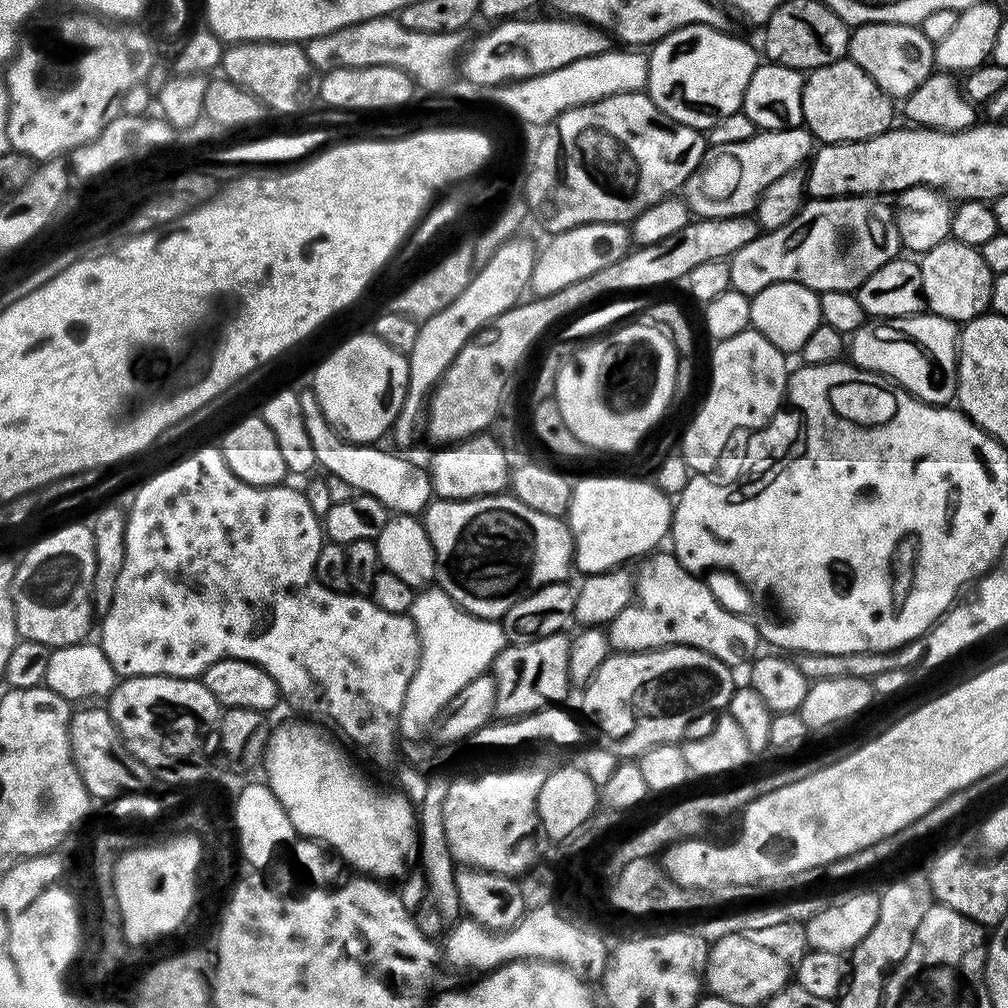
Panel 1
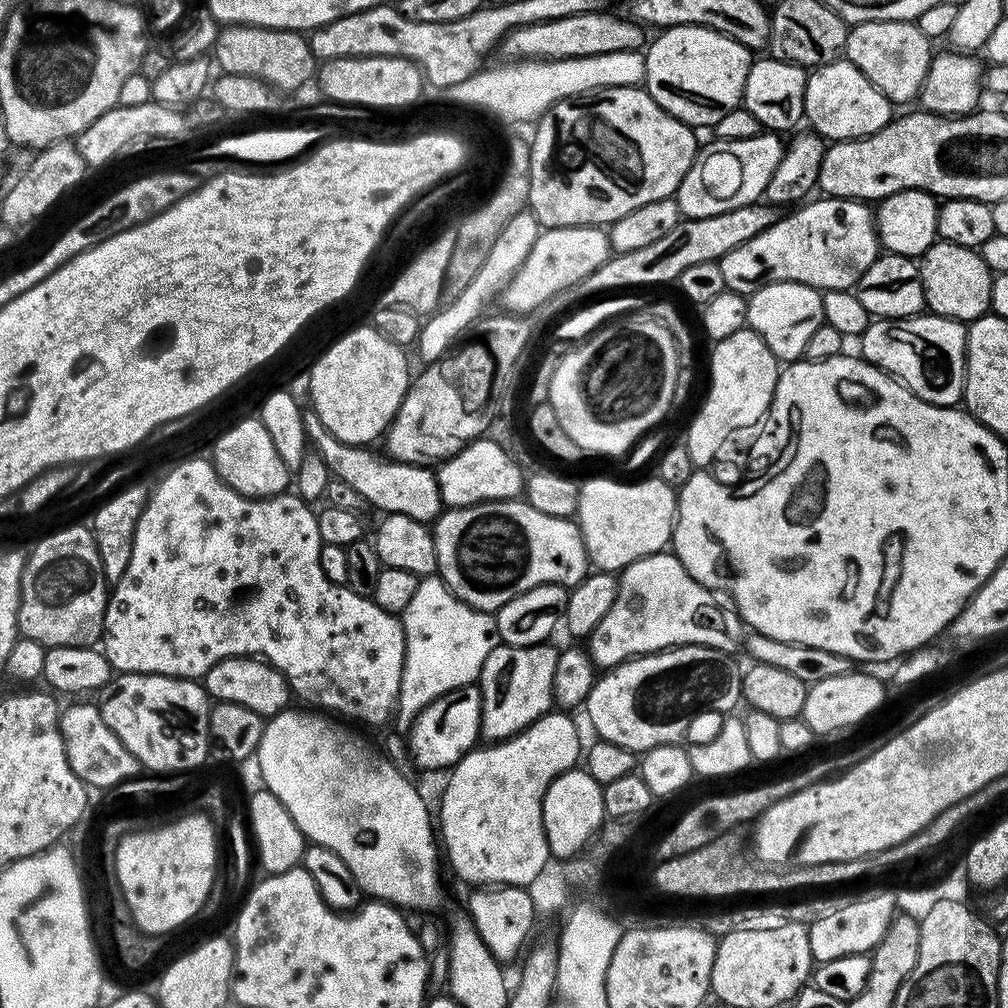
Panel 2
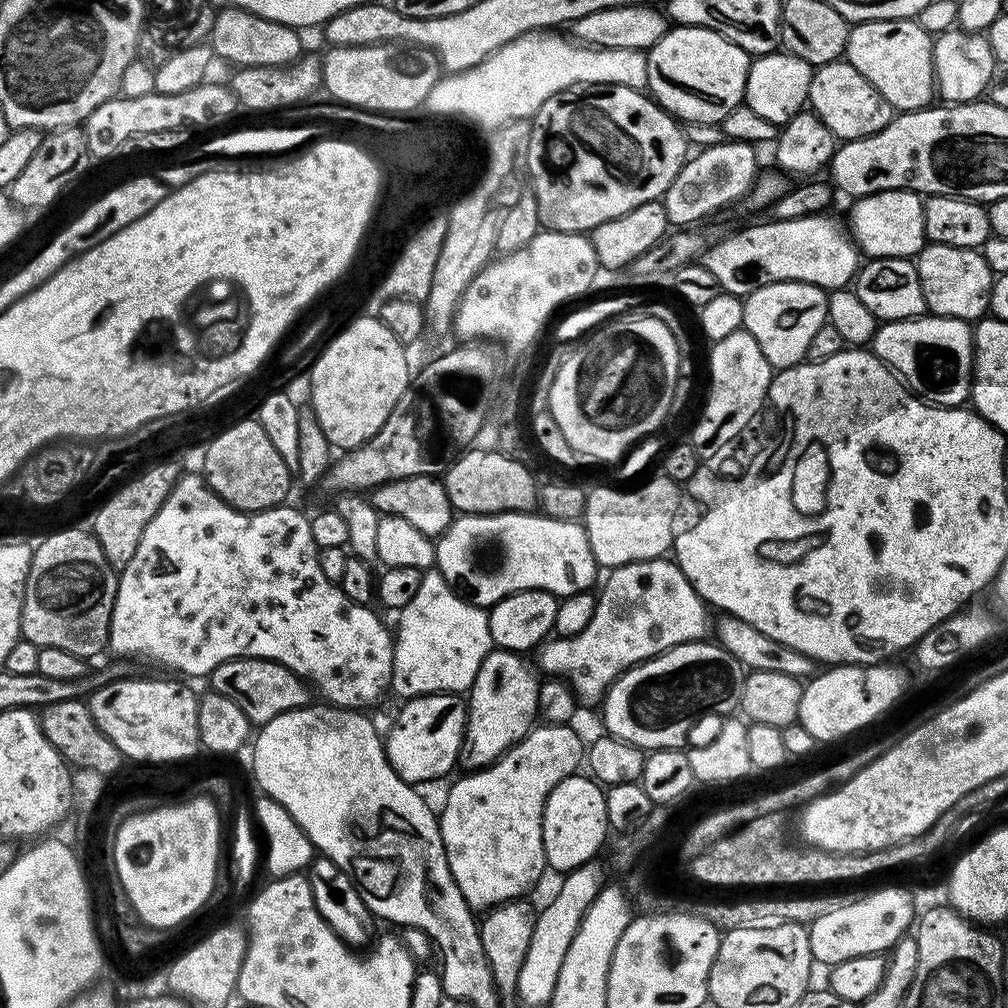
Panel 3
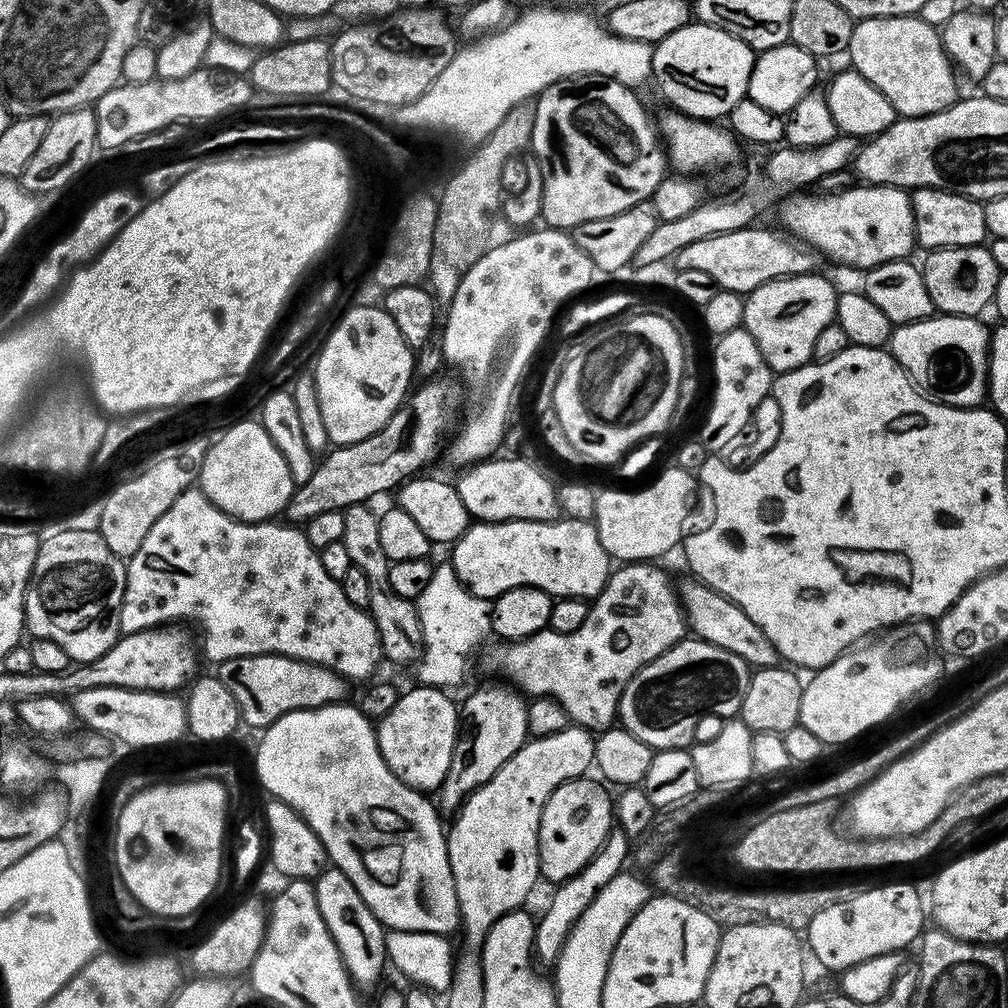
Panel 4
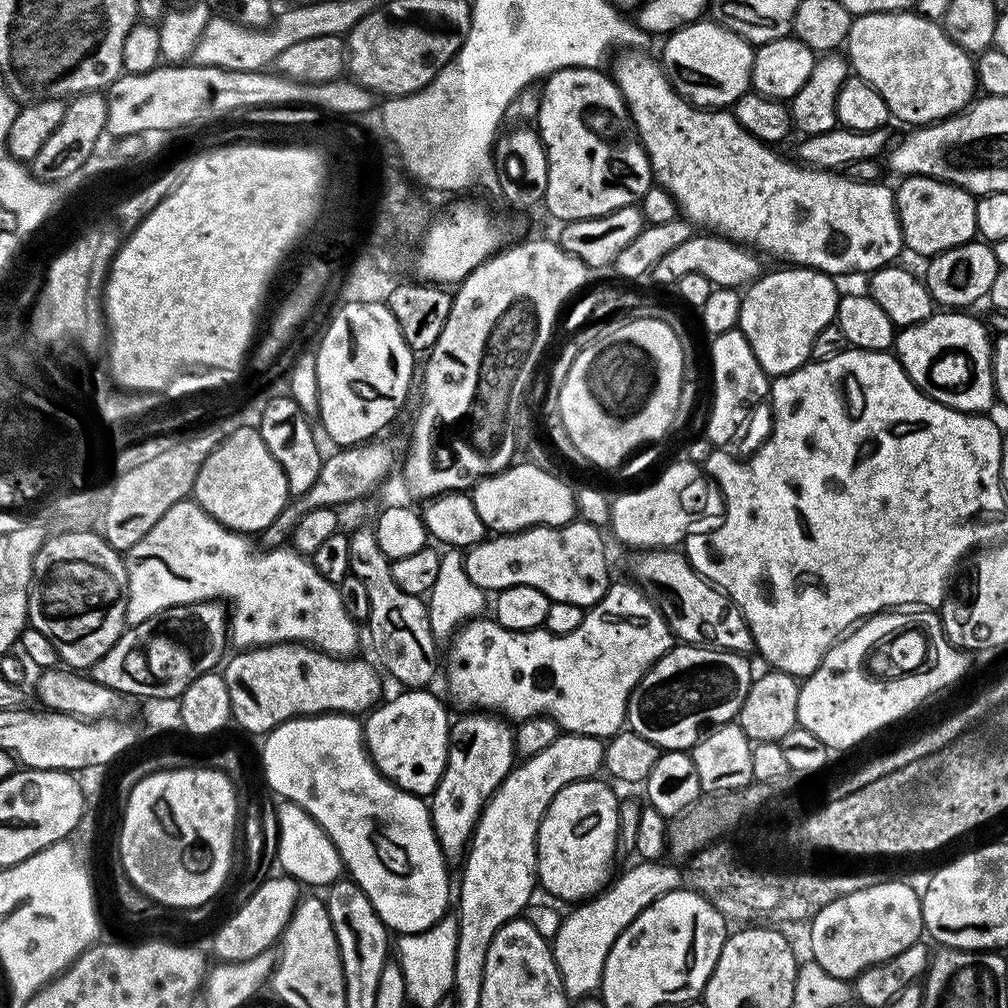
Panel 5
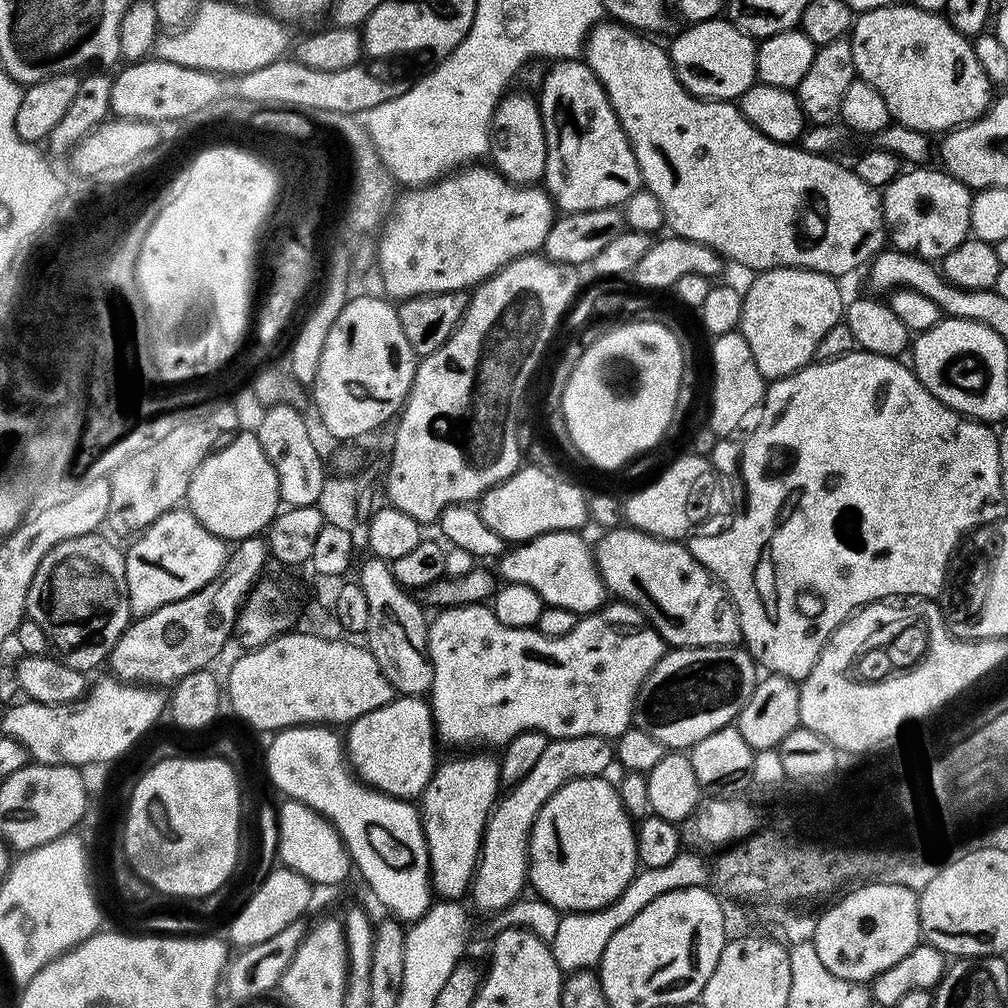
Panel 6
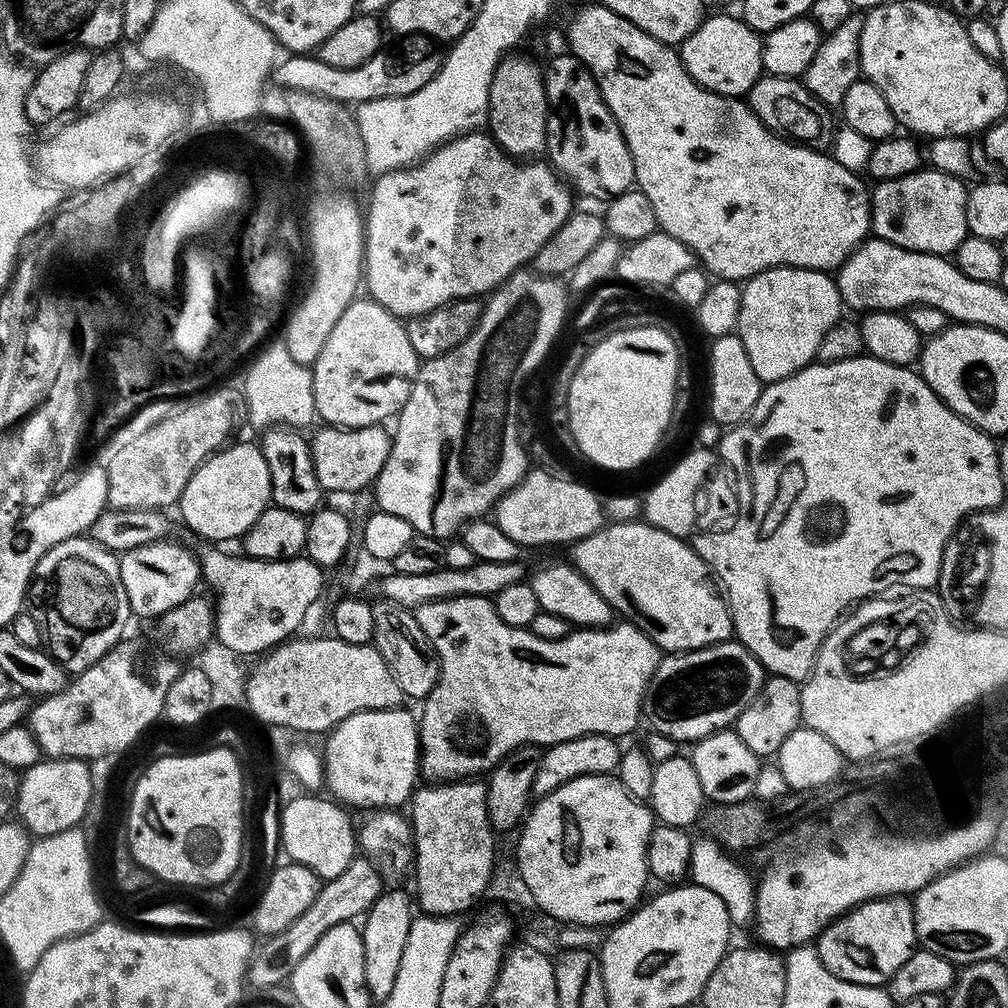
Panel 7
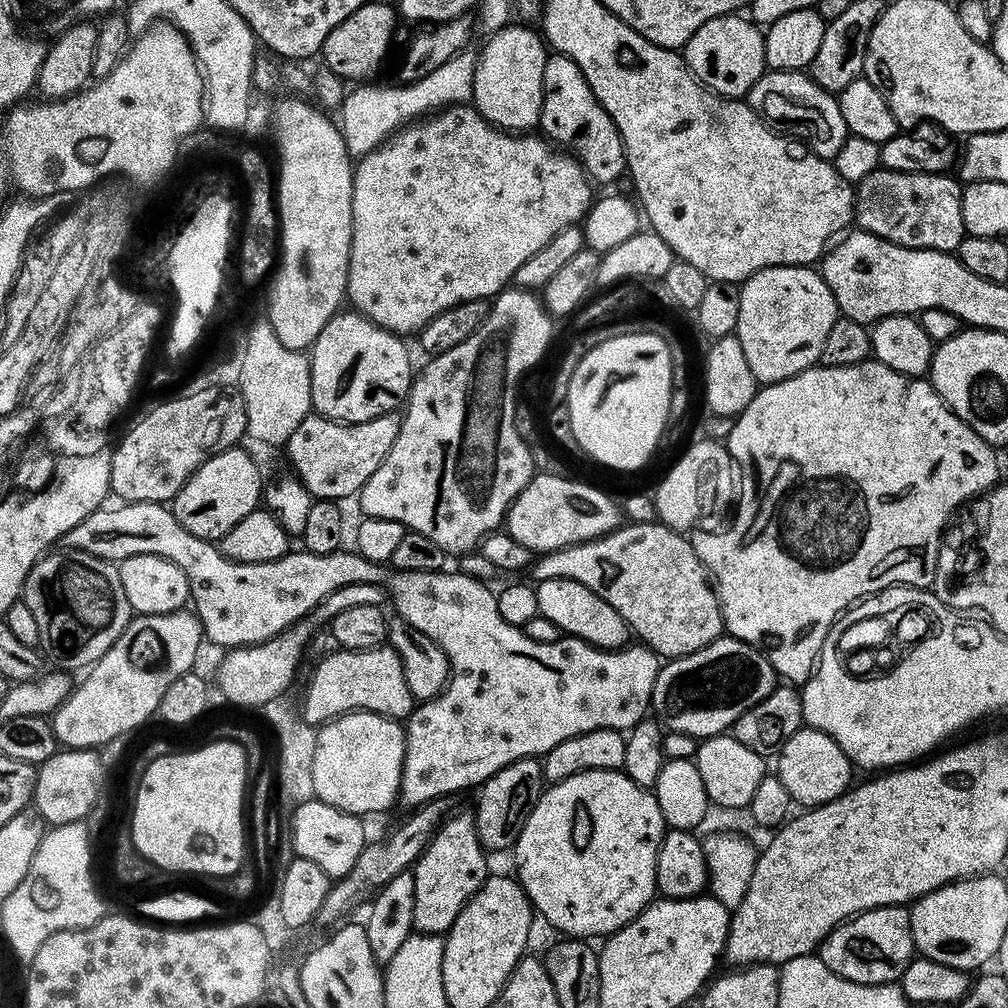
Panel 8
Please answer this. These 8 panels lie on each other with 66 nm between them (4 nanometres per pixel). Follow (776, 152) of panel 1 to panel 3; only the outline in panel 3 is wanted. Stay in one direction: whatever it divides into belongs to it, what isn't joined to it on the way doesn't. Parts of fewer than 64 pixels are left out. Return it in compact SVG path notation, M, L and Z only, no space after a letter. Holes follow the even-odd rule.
M748 142L723 143L712 144L685 160L684 169L670 182L662 197L669 225L692 226L695 220L734 203L752 188L758 176L755 147Z

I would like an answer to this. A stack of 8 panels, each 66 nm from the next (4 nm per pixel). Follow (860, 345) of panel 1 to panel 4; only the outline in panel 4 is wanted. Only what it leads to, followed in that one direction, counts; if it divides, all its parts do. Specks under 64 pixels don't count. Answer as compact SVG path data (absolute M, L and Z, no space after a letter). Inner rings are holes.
M933 314L927 320L916 320L912 324L893 327L890 333L892 357L904 367L904 373L912 383L931 399L948 404L951 408L978 408L988 395L988 342L989 329L980 325L975 316L950 316Z

